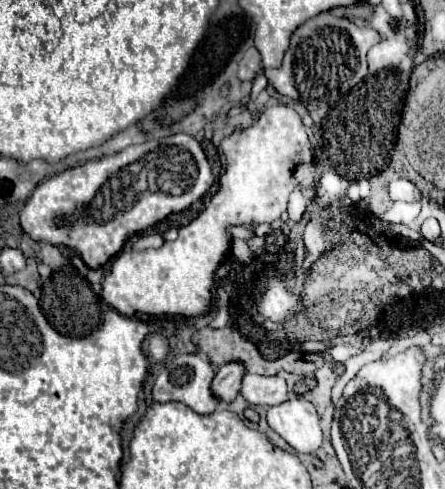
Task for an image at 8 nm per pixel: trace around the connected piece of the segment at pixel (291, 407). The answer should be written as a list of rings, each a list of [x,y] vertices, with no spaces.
[[[303,397],[269,407],[267,423],[299,453],[313,453],[321,445],[319,415],[313,403]]]

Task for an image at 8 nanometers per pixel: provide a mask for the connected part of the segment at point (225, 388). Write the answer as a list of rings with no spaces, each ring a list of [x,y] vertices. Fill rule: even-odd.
[[[229,361],[217,367],[217,375],[213,379],[213,393],[221,401],[233,401],[241,391],[241,379],[245,375],[245,365],[241,361]]]

